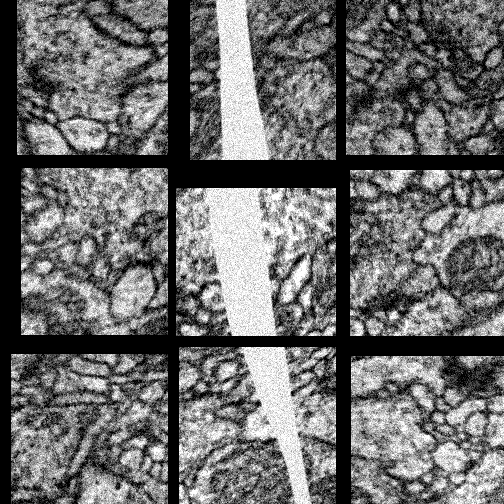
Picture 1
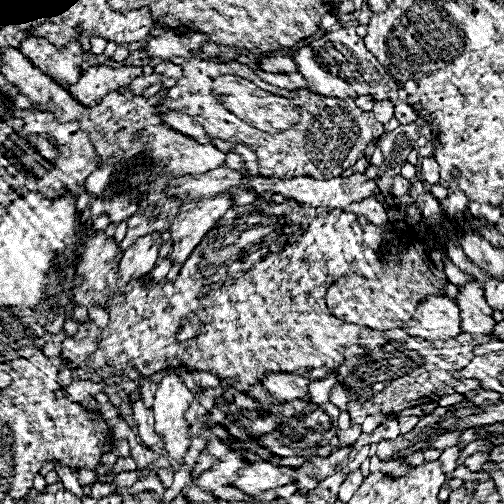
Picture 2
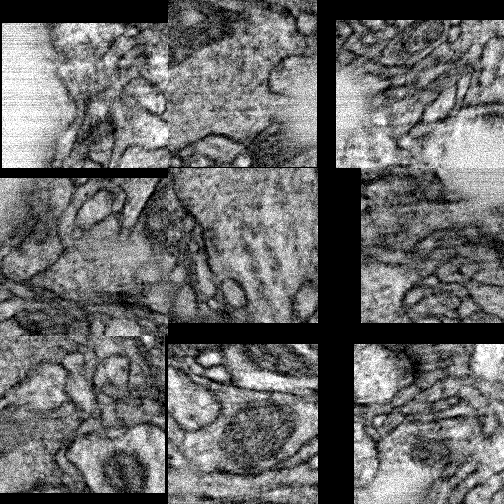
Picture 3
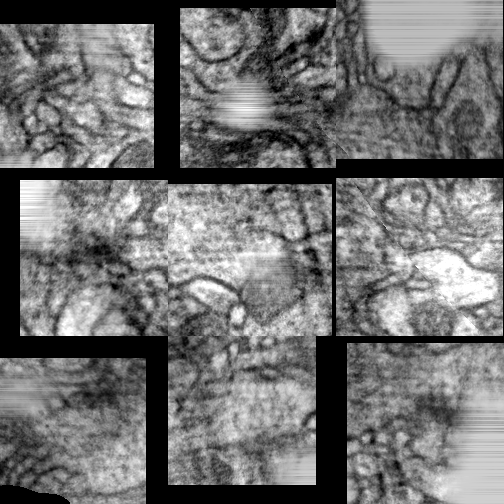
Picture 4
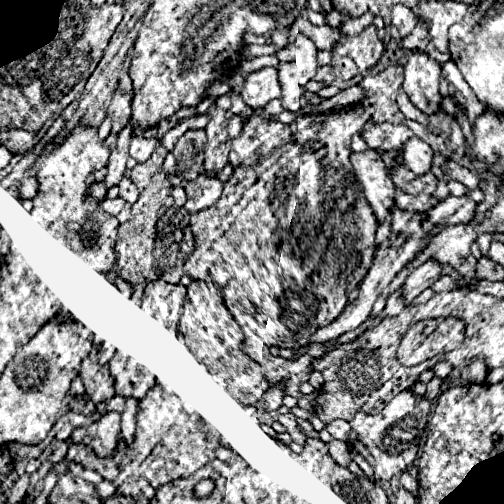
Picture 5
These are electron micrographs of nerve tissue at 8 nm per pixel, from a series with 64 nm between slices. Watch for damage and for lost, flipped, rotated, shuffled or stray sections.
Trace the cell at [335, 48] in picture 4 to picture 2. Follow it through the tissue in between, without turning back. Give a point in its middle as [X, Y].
[400, 187]

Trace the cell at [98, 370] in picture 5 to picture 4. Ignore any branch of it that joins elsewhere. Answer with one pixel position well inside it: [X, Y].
[402, 265]

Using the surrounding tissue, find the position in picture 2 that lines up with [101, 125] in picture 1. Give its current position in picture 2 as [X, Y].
[160, 236]

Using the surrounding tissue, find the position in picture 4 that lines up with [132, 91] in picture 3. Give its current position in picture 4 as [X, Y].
[94, 50]

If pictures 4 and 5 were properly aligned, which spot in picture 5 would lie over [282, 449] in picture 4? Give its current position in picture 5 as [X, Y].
[32, 147]

